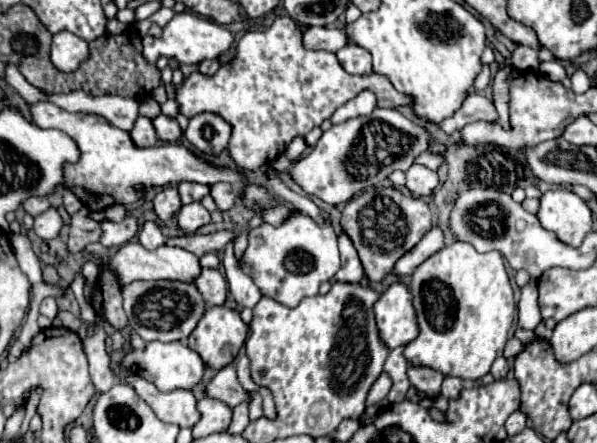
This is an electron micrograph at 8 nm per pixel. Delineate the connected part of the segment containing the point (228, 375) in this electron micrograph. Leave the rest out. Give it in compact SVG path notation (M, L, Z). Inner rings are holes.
M228 365L228 367L220 369L218 375L208 383L206 393L208 393L208 397L220 399L220 401L224 401L224 403L230 405L230 407L236 407L236 405L242 403L242 401L248 403L248 401L252 399L250 391L246 391L246 389L238 383L234 365Z

